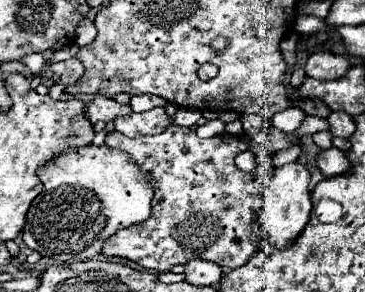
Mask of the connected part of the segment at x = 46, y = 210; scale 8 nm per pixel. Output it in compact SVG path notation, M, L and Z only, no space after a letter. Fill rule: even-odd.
M90 144L86 148L66 150L58 154L58 158L52 158L50 162L46 162L38 170L38 178L44 184L44 192L32 200L22 238L28 248L40 252L46 258L56 260L58 264L74 264L74 262L90 260L92 256L100 254L102 244L116 230L144 222L150 214L152 186L148 178L134 162L130 162L130 156L126 152L110 148L106 144L104 146Z

